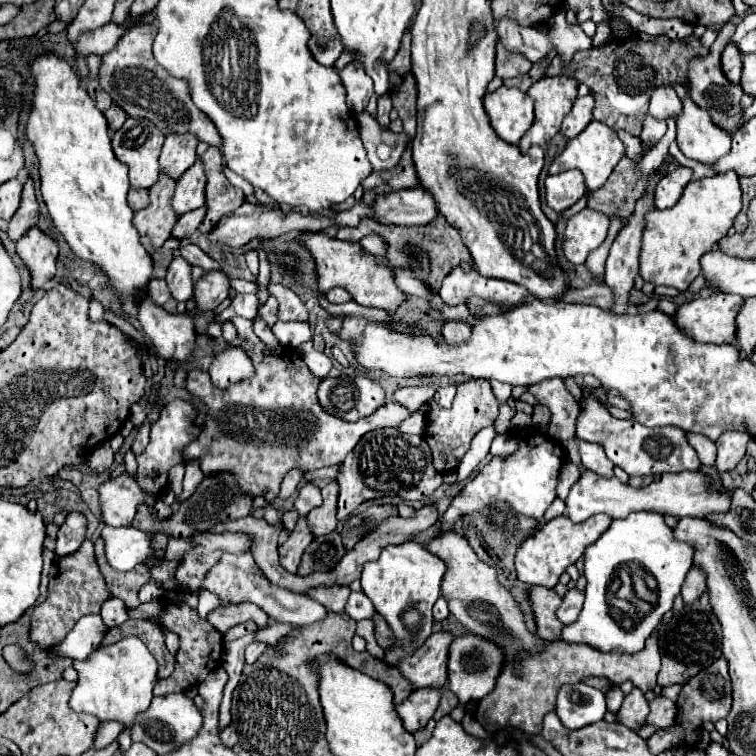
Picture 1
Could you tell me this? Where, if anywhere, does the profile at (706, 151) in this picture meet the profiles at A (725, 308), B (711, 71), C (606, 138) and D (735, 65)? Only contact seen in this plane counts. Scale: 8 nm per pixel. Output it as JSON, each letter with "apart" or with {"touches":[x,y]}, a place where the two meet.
{"A":"apart","B":{"touches":[709,114]},"C":"apart","D":"apart"}

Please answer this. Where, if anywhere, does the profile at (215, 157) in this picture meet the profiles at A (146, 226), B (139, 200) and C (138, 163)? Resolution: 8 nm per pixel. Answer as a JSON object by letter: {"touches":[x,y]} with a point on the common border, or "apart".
{"A":"apart","B":"apart","C":"apart"}

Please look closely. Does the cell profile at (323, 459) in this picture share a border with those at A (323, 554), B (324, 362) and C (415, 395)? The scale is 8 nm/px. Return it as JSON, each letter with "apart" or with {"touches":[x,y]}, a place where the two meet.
{"A":"apart","B":{"touches":[307,365]},"C":{"touches":[401,405]}}

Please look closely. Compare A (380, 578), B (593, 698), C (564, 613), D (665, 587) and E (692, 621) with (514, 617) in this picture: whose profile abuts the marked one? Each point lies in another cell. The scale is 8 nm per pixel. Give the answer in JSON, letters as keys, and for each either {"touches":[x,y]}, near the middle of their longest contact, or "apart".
{"A":{"touches":[444,570]},"B":{"touches":[558,688]},"C":"apart","D":{"touches":[604,650]},"E":{"touches":[660,655]}}

